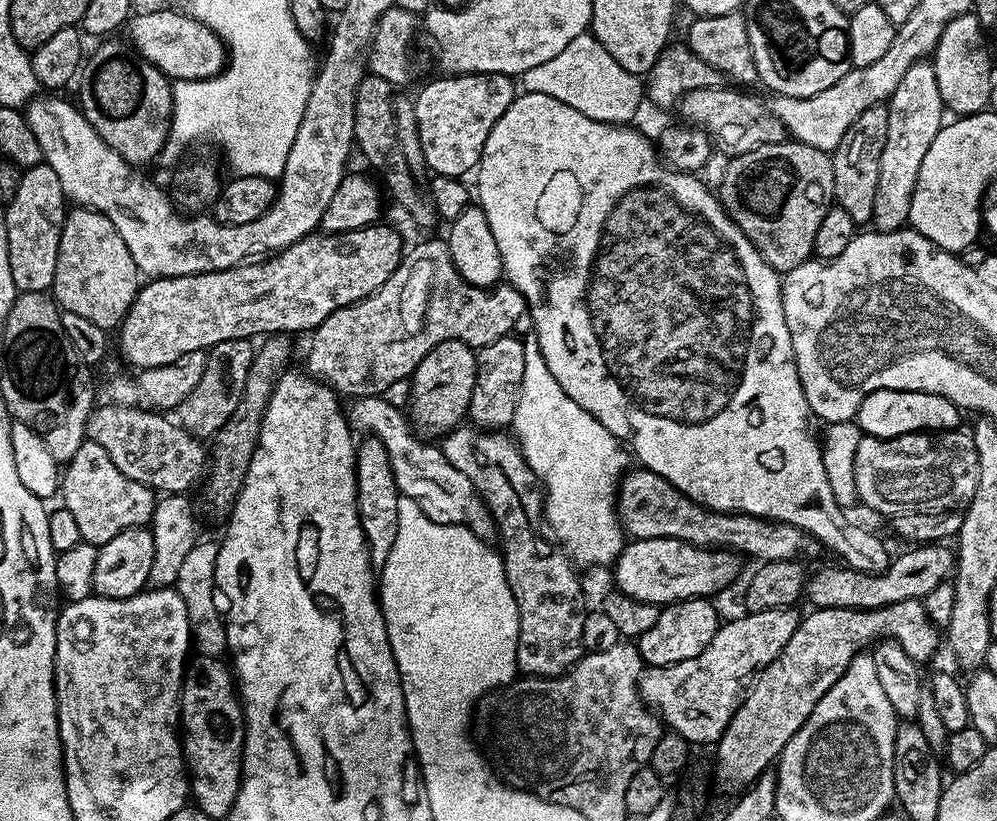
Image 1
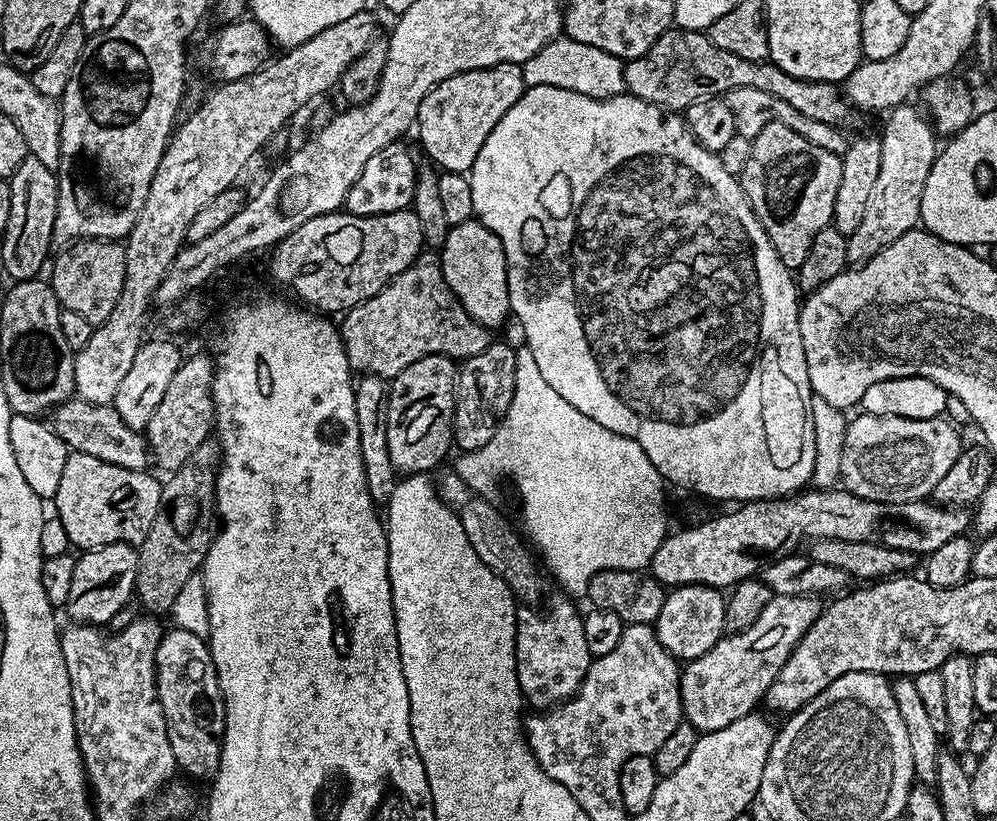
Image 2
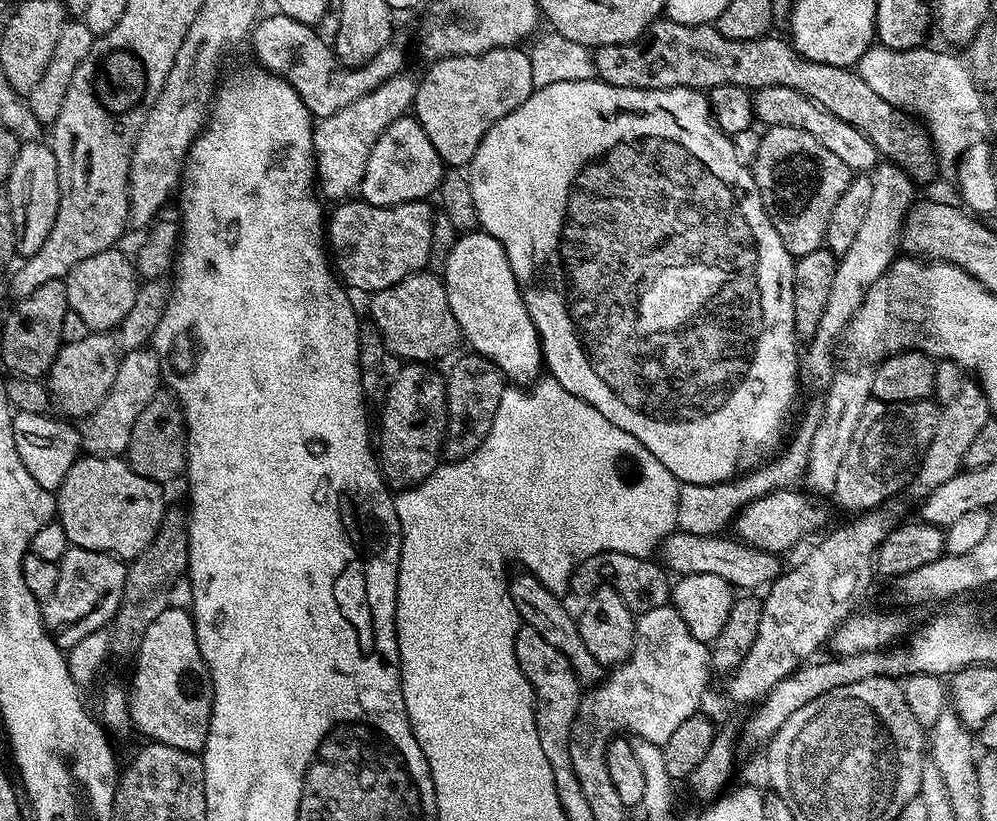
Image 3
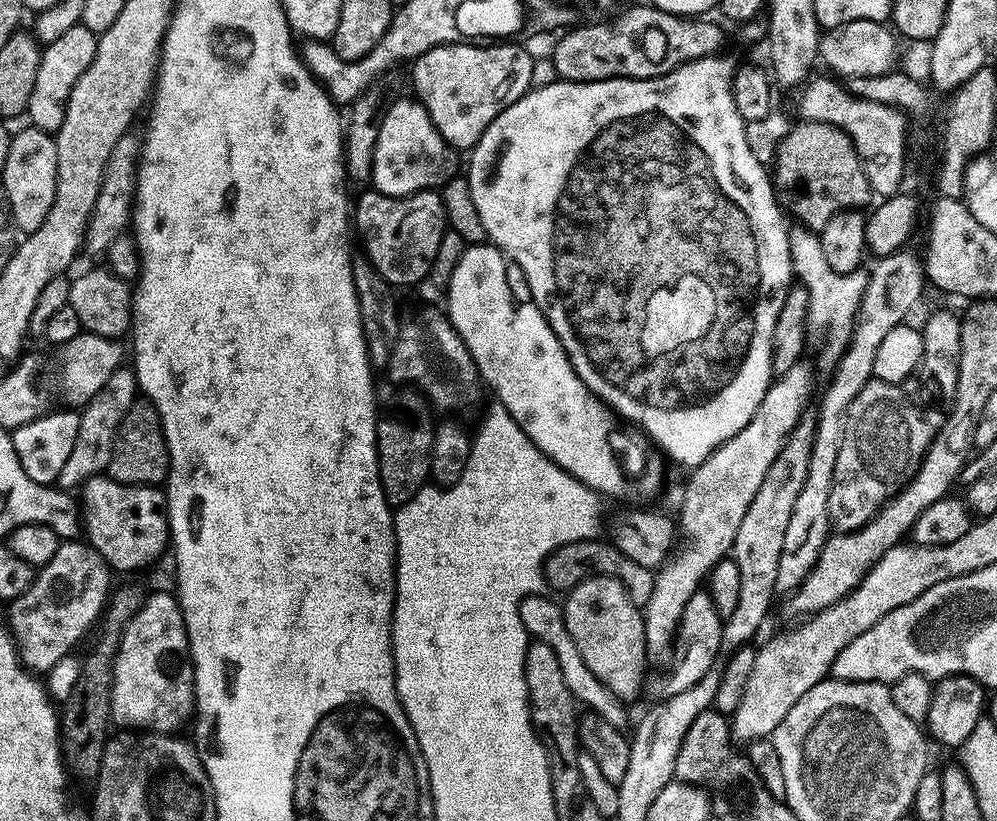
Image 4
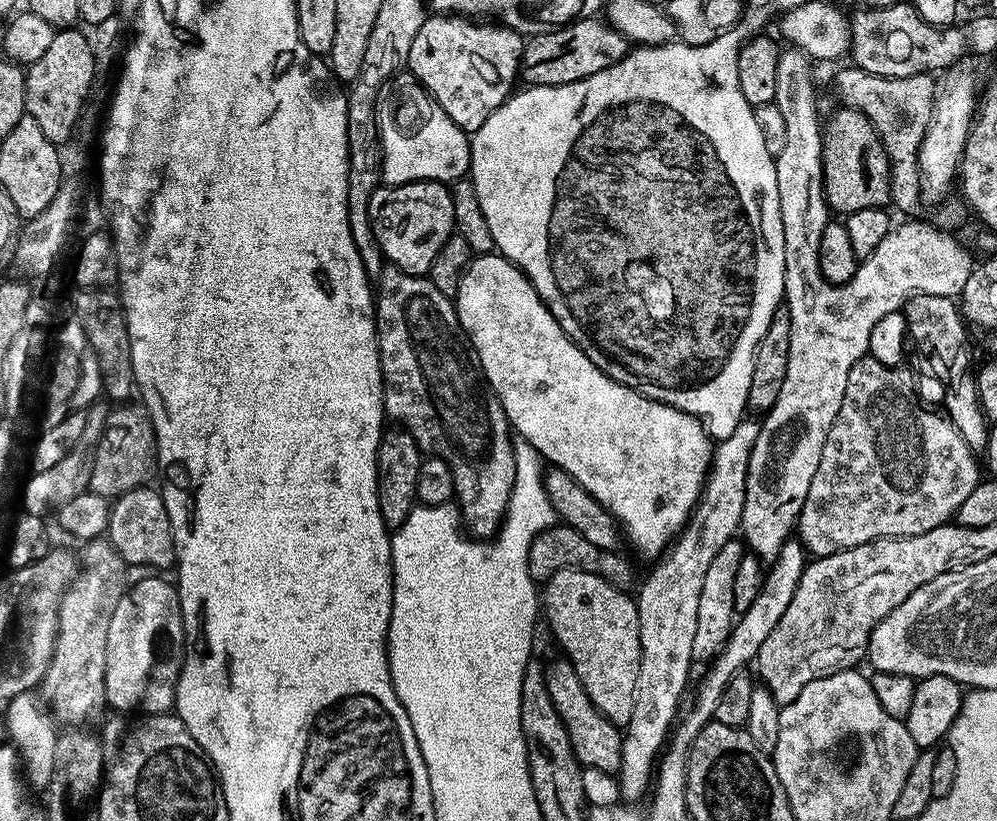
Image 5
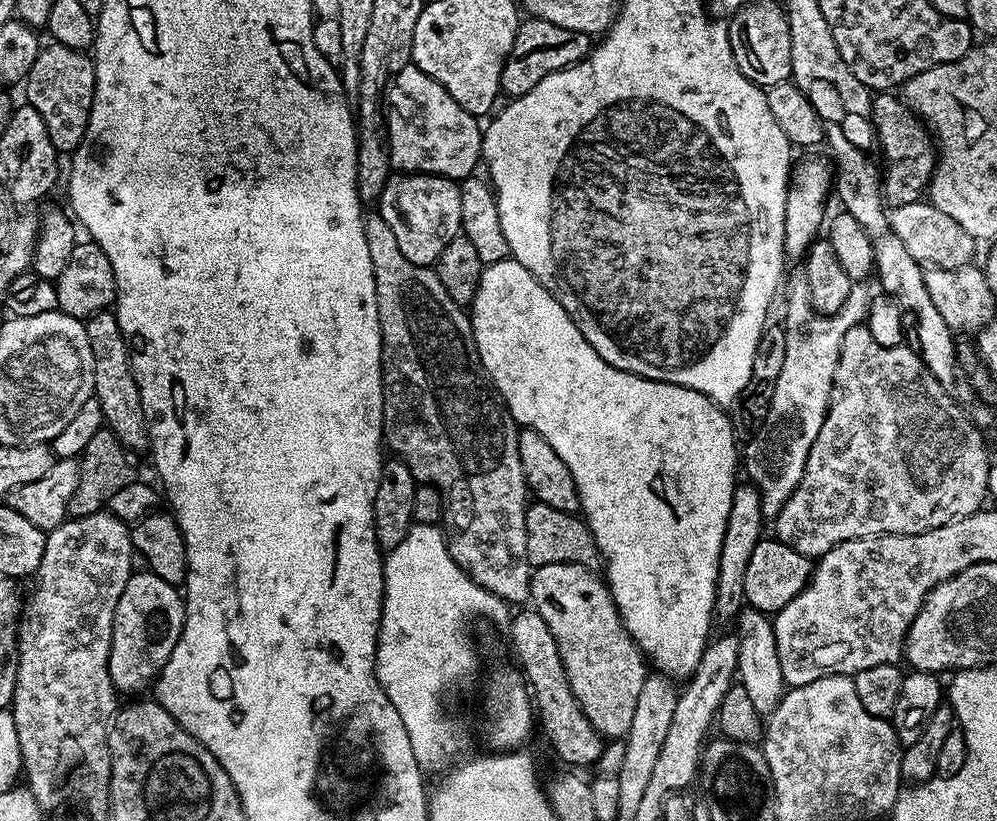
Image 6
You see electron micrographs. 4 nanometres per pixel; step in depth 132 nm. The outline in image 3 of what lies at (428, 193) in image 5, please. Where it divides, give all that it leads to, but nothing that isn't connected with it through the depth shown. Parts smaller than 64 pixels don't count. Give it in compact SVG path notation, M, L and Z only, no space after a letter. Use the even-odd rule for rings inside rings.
M359 198L337 203L326 220L326 247L334 271L349 289L371 294L428 268L434 208L423 200L374 206Z

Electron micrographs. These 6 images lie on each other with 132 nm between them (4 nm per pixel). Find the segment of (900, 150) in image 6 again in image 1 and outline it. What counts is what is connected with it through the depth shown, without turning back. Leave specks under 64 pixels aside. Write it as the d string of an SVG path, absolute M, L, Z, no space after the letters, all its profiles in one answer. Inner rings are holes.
M765 142L741 156L729 159L726 178L722 178L718 199L728 211L728 217L750 238L762 258L781 274L802 266L813 259L812 247L818 225L834 204L834 166L827 152L799 142Z

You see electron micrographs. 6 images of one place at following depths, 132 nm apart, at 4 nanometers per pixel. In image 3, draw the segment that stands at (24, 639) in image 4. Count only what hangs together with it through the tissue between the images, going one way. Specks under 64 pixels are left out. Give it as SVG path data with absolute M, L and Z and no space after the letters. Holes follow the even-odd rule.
M69 546L59 562L58 586L54 594L42 604L44 629L53 637L61 650L69 650L82 638L94 631L107 629L122 602L128 569L125 561L85 548Z

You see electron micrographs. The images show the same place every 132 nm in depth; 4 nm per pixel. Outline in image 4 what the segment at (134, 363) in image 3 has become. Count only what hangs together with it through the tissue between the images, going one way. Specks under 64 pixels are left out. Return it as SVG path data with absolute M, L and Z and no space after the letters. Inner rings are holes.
M121 366L114 370L114 374L110 374L110 378L106 378L106 386L102 386L102 390L98 390L98 394L94 394L94 398L83 405L78 422L78 438L74 438L74 450L70 450L70 458L66 458L66 463L62 465L59 487L65 490L79 489L91 476L101 475L107 469L116 441L116 431L120 429L122 418L137 398L136 374L131 367Z

